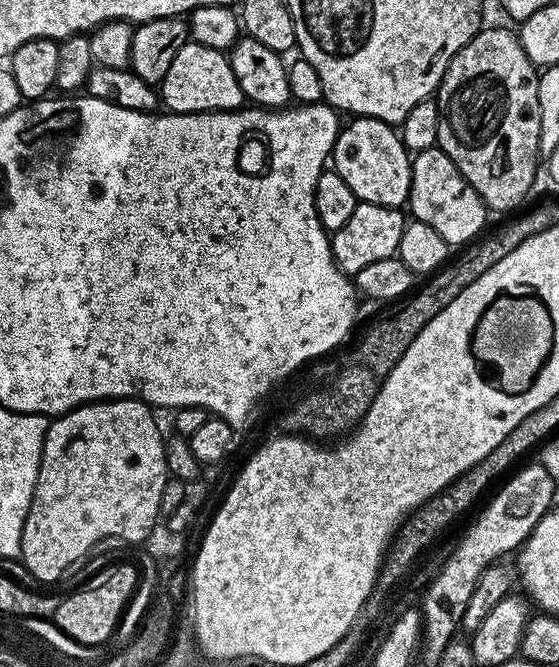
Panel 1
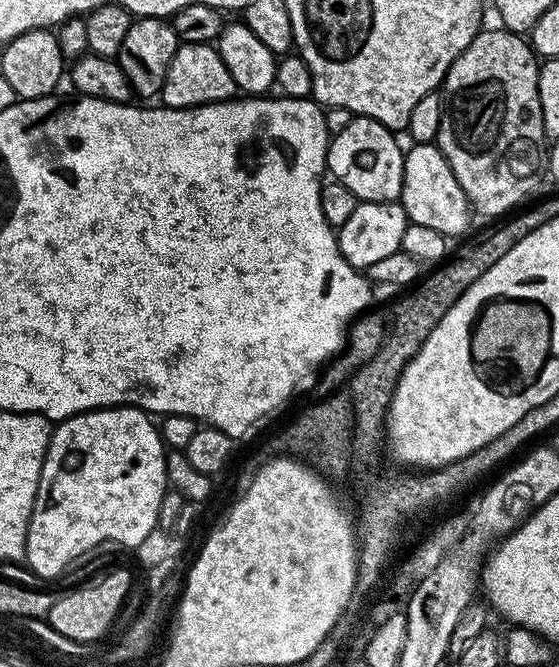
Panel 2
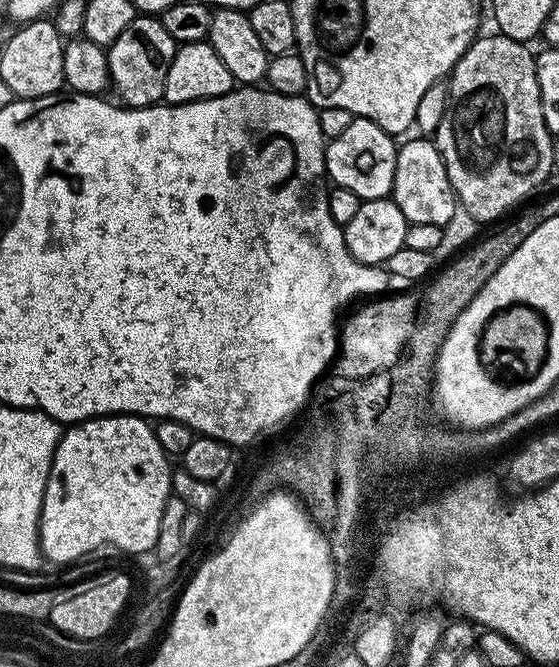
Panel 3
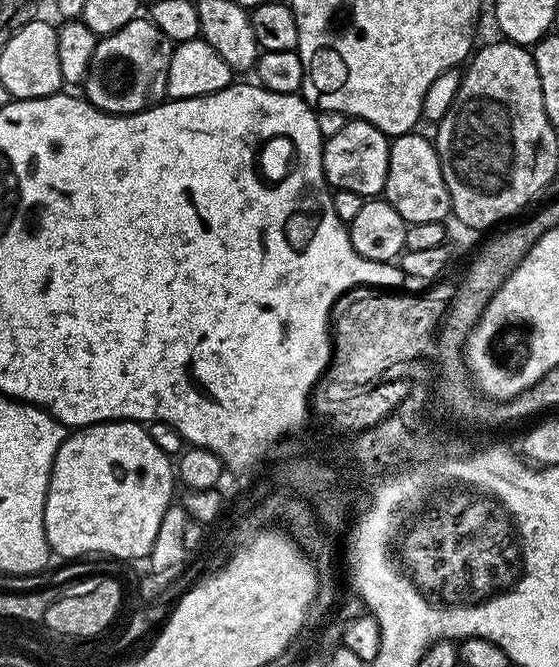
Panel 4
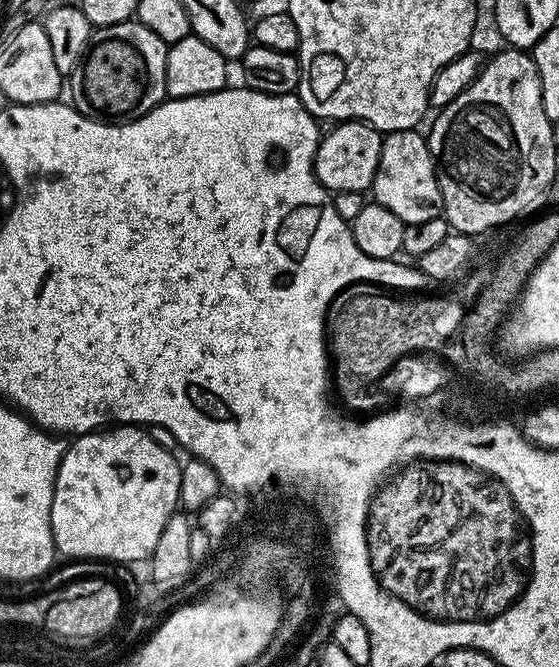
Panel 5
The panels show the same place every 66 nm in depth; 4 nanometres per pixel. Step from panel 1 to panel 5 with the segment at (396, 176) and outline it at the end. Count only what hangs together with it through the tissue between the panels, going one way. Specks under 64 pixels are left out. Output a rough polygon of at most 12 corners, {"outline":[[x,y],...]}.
{"outline":[[363,120],[323,133],[316,180],[329,192],[367,193],[382,136]]}

